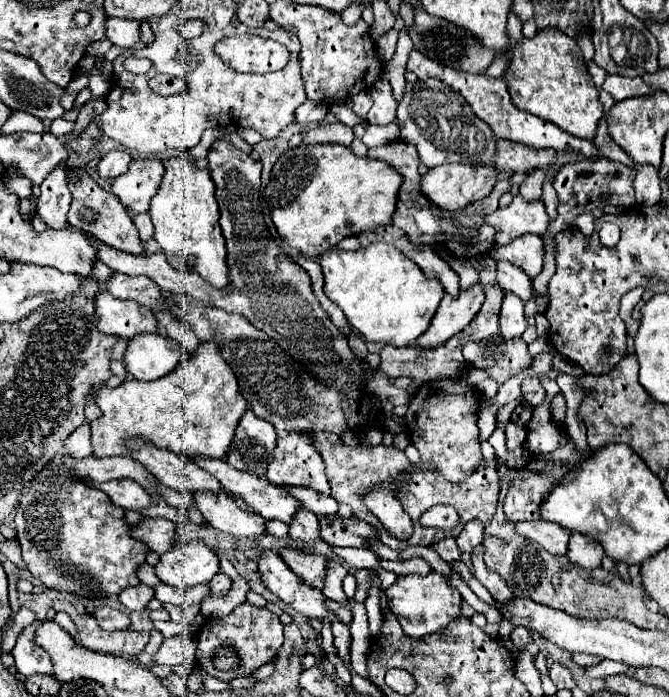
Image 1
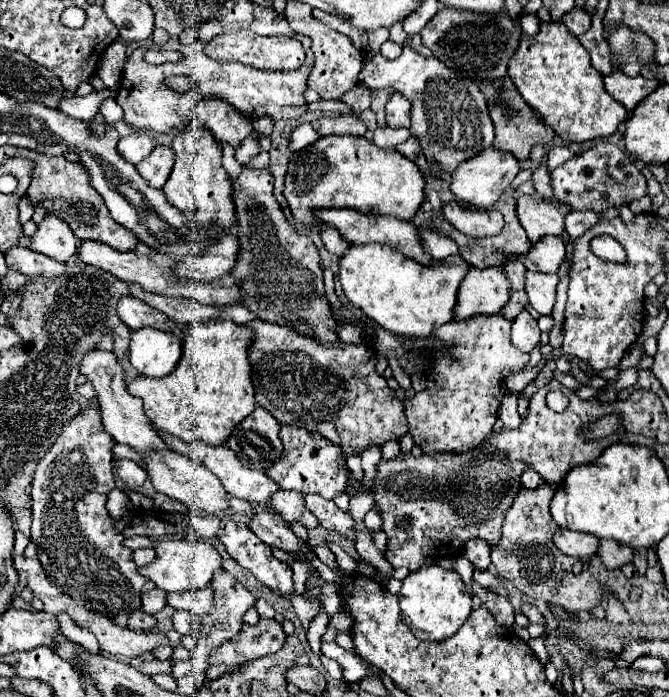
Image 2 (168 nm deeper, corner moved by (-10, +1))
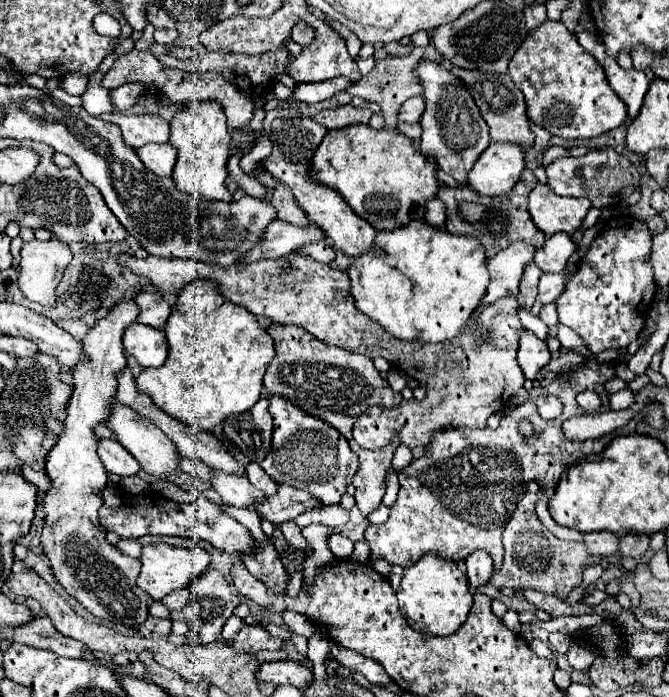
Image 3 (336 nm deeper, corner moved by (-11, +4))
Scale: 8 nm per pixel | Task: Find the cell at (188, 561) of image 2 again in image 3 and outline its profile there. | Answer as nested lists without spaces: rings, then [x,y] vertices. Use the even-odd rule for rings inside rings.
[[[150,543],[142,547],[140,563],[142,571],[138,575],[138,587],[144,589],[154,601],[162,601],[168,593],[180,587],[188,587],[188,583],[192,583],[200,573],[204,573],[210,563],[210,555],[204,549],[182,549],[166,543]]]

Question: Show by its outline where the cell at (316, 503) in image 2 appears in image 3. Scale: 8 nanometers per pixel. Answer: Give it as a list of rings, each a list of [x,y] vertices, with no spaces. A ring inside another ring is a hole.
[[[278,485],[278,491],[270,497],[264,497],[264,501],[256,501],[254,509],[260,513],[260,517],[268,519],[274,525],[280,525],[320,505],[322,503],[318,499],[304,493],[302,489],[296,489],[292,485]]]

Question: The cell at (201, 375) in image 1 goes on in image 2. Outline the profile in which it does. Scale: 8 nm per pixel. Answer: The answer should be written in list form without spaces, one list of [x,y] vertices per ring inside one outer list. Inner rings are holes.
[[[209,320],[205,324],[193,322],[183,332],[183,358],[179,360],[177,368],[163,378],[147,378],[137,376],[129,386],[127,392],[143,400],[147,406],[149,420],[167,434],[173,434],[185,442],[203,440],[209,446],[223,446],[227,436],[235,430],[235,426],[255,410],[255,390],[251,382],[251,366],[247,360],[247,348],[251,344],[251,330],[231,320]]]

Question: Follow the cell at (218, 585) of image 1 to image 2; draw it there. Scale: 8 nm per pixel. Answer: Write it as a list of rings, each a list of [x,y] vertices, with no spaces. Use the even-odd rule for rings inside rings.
[[[221,570],[221,572],[217,572],[217,574],[213,576],[211,588],[213,588],[213,600],[215,600],[213,606],[219,608],[221,612],[213,612],[213,610],[211,610],[211,614],[201,620],[201,626],[199,626],[201,638],[199,638],[199,642],[197,642],[197,650],[193,652],[193,658],[191,658],[189,662],[177,662],[177,660],[173,660],[173,672],[171,672],[171,674],[173,674],[175,678],[181,678],[183,674],[187,674],[187,672],[191,672],[191,670],[203,672],[203,670],[207,668],[207,658],[209,658],[211,650],[217,648],[217,646],[221,646],[221,642],[225,642],[225,640],[229,640],[229,638],[233,638],[233,636],[237,634],[239,626],[243,624],[243,620],[241,620],[243,614],[253,606],[253,596],[251,596],[251,592],[249,592],[241,582],[237,582],[229,572],[225,572],[225,570]]]

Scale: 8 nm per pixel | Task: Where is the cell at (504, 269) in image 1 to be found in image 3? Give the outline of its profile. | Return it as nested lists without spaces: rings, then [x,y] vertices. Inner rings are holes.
[[[560,271],[560,273],[544,273],[542,279],[540,279],[540,287],[538,287],[538,301],[554,303],[562,295],[566,283],[568,283],[568,279],[566,279],[564,271]]]

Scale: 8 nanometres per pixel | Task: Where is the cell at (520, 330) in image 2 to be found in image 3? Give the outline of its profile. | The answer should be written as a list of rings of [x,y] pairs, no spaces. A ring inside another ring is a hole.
[[[532,331],[522,333],[520,335],[518,363],[520,363],[524,377],[534,381],[536,373],[550,363],[550,351],[546,347],[546,341],[540,341]]]

